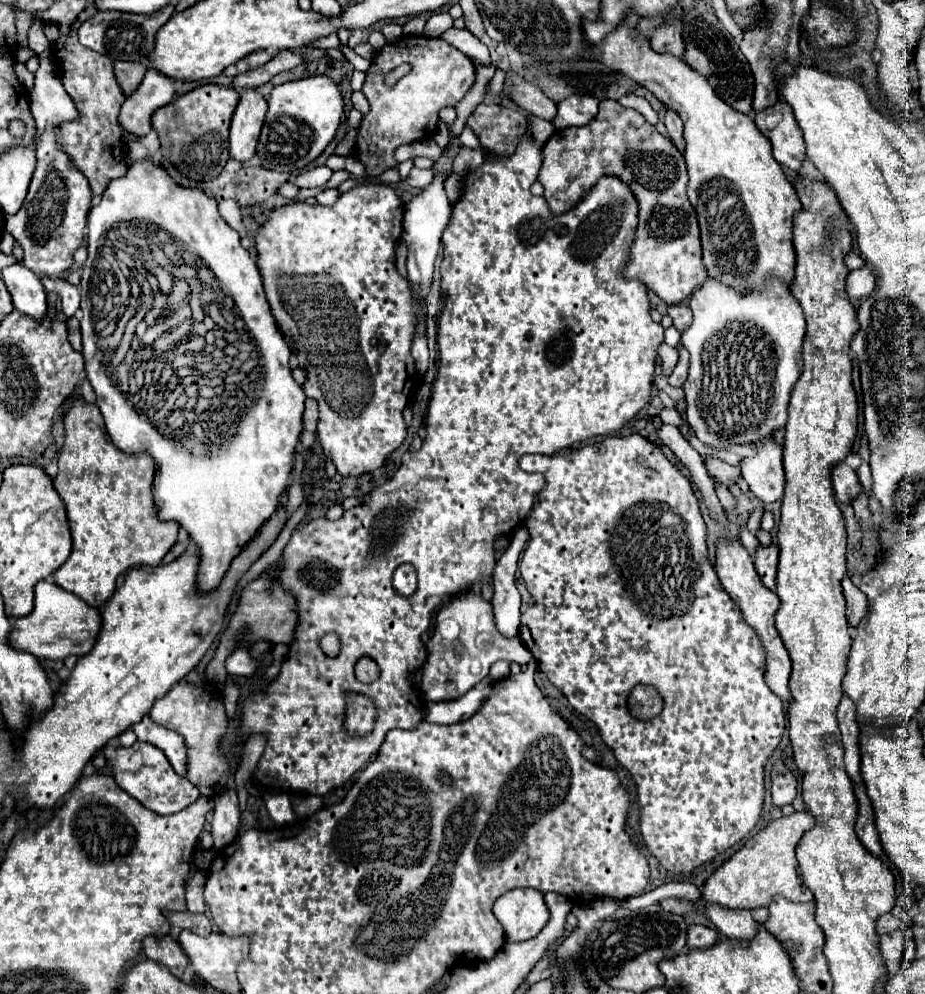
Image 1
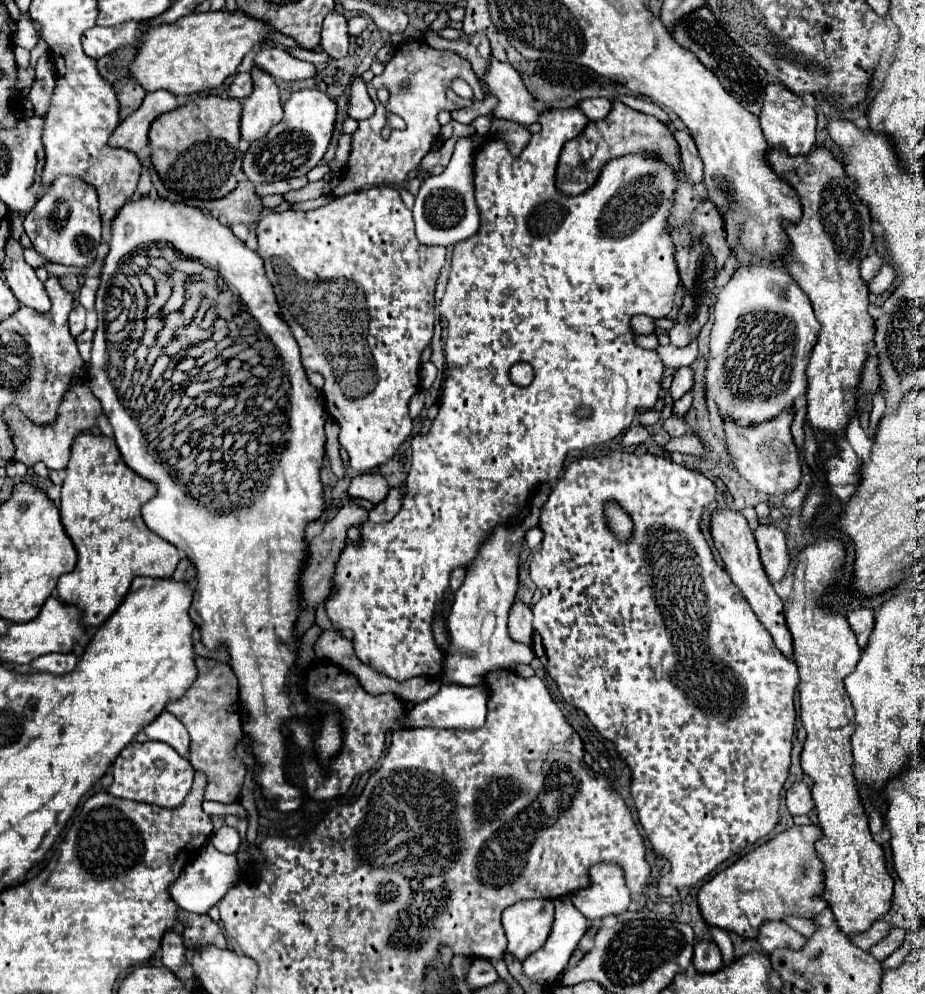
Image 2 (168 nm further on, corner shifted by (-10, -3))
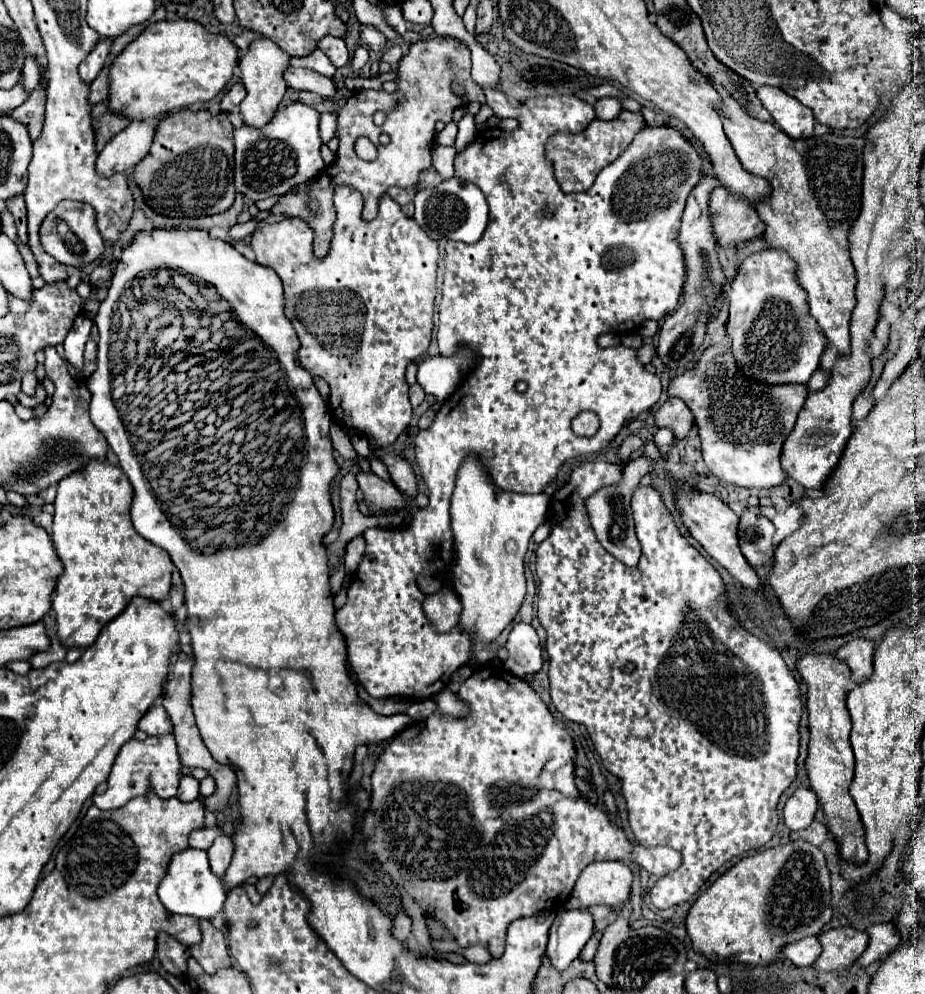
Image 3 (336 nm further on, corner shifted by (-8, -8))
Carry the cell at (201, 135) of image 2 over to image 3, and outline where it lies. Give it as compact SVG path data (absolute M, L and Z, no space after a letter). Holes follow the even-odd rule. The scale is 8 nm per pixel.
M189 108L179 110L175 114L165 116L155 132L155 140L151 144L149 156L135 166L135 180L143 190L147 204L167 216L175 218L199 218L225 212L235 200L235 184L233 184L233 124L227 112L211 116L209 110L191 112Z

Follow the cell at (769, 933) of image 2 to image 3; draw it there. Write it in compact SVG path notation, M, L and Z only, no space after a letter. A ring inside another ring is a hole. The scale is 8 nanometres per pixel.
M807 936L795 944L785 944L785 948L781 948L781 954L795 966L809 966L821 954L821 944L815 936Z

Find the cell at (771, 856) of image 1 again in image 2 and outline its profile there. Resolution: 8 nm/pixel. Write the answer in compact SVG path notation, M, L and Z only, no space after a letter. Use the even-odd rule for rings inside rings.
M815 825L791 827L719 871L697 895L699 913L707 927L719 927L743 939L755 939L759 927L769 919L783 921L789 915L817 917L829 905L823 899L823 861L815 851L815 841L821 835L821 827Z

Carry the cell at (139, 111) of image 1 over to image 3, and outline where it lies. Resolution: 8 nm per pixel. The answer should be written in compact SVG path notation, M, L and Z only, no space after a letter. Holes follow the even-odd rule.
M131 120L109 144L99 152L97 174L111 176L115 172L131 172L147 154L157 124L149 120Z

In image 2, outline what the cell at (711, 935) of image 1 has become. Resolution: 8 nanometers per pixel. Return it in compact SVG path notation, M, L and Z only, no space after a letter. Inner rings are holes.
M701 941L695 947L695 955L693 955L693 965L699 973L715 973L723 967L723 959L721 959L721 951L715 943L709 941Z

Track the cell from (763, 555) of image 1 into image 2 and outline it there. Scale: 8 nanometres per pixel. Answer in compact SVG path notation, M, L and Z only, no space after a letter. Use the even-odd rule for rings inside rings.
M761 523L755 531L755 541L759 547L761 563L771 583L781 581L789 567L789 551L785 545L785 533L773 523Z

